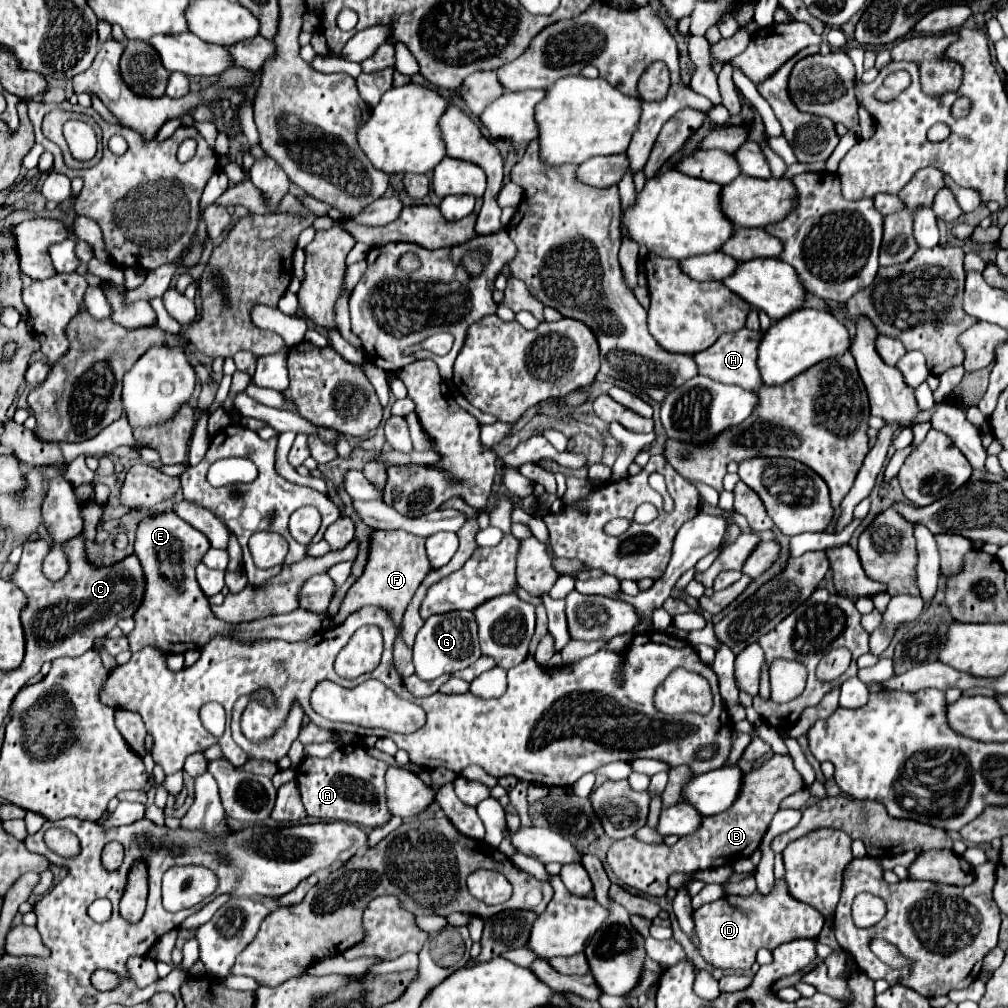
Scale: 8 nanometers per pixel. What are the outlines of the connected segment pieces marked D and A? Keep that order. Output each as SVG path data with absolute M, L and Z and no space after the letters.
M779 880L775 882L773 890L769 896L761 896L759 892L755 892L753 896L723 896L711 904L705 904L697 910L693 910L691 914L693 922L695 922L695 936L699 940L699 954L701 958L711 964L713 968L719 968L719 970L735 970L735 972L743 972L743 970L749 970L753 964L755 964L755 954L759 948L767 948L767 950L773 950L775 946L783 944L783 942L789 942L793 938L811 938L811 940L817 940L817 936L821 934L823 930L823 924L825 924L825 918L821 914L817 914L817 910L813 910L811 906L805 906L803 902L797 902L789 896L789 892L785 892L785 882Z
M349 744L327 758L303 758L295 770L301 800L307 816L317 820L343 820L367 828L383 826L391 820L385 806L385 770L389 766L371 754L363 744Z

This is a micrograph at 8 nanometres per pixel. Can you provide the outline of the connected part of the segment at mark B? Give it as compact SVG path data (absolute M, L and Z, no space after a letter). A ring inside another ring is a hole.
M775 754L769 762L743 772L741 776L741 790L735 802L715 816L705 816L699 830L687 836L681 836L679 842L671 848L663 844L645 844L637 838L623 838L615 840L607 852L607 864L615 872L615 876L627 884L649 896L665 896L669 890L667 878L673 872L697 872L707 868L719 868L725 864L735 864L737 860L749 858L761 844L765 830L773 814L779 810L779 804L789 794L803 788L803 778L795 770L791 756Z

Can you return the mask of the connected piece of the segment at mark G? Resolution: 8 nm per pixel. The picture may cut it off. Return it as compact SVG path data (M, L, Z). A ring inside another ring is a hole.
M459 610L431 616L423 628L419 630L413 646L413 666L415 674L421 680L435 680L441 674L453 674L471 666L481 656L479 638L477 638L477 624L473 622L473 612Z

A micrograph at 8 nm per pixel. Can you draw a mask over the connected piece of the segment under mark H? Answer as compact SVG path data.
M741 328L739 332L729 332L723 334L709 350L697 352L693 354L693 360L697 364L699 374L713 378L715 382L723 382L723 384L737 384L743 386L745 390L757 390L763 386L759 370L757 370L757 346L761 342L763 332L753 332L747 328Z

